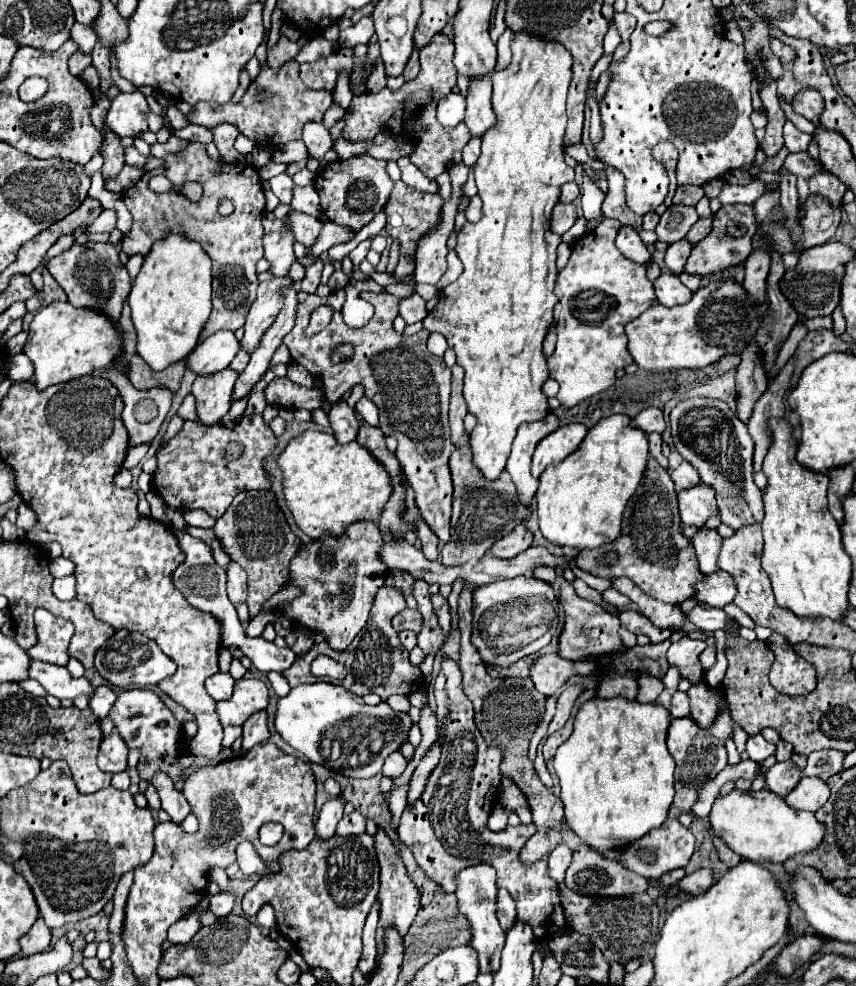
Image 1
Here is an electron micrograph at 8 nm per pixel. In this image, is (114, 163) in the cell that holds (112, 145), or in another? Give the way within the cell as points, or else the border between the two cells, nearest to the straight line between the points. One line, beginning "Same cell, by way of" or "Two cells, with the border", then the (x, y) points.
Same cell, by way of (109, 155)

